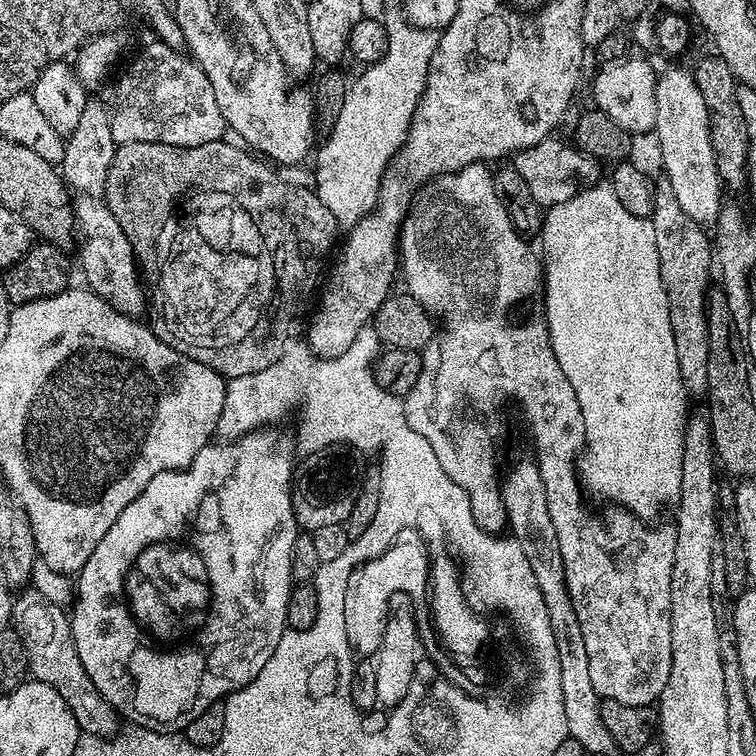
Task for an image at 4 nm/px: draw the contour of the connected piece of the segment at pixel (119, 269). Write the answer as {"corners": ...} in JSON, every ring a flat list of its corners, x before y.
{"corners":[[83,194,75,197,72,214,78,248,80,244,80,268,84,271,85,280,83,283,123,316,143,317,144,284,140,281,142,272,138,267,138,257,130,246,130,238,126,238,126,234,122,234,122,226,118,226,118,218,110,214,103,199]]}

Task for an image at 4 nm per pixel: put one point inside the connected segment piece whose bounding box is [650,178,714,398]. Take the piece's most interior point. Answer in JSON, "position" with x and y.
{"position":[685,252]}

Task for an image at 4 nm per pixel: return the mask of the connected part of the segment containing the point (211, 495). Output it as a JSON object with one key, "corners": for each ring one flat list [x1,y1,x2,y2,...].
{"corners":[[259,430,246,433,237,440,210,442,198,450,188,468,170,470,150,478,146,490,142,490,142,494,138,494,138,498,118,514,118,522,106,530,102,542,94,546,94,554,86,558,86,566,82,566,75,577,70,619,78,658,82,658,82,666,98,694,102,694,102,698,106,698,106,702,110,702,112,709,129,725,155,732,183,733,187,725,212,704,221,703,233,692,254,682,254,678,258,678,258,670,270,662,270,654,274,654,278,638,282,638,288,628,288,603,294,587,290,558,298,535,296,515,292,509,292,478,298,460,298,445,291,431,272,431,276,430]]}

